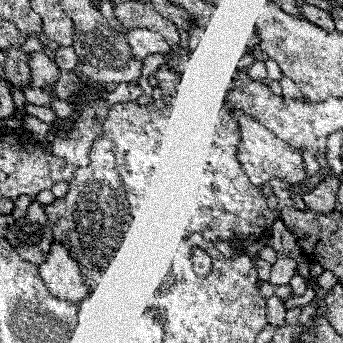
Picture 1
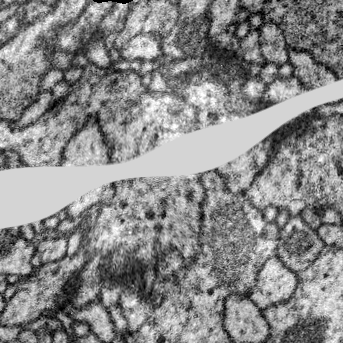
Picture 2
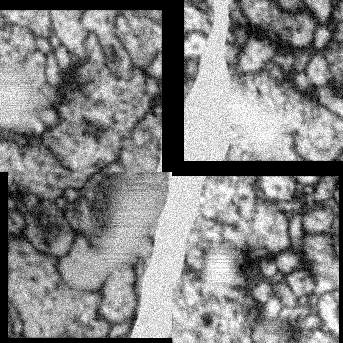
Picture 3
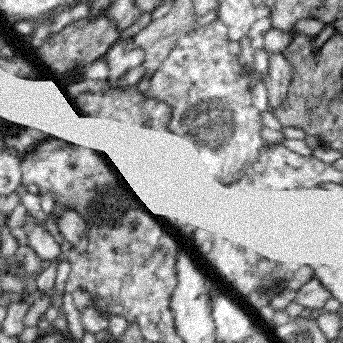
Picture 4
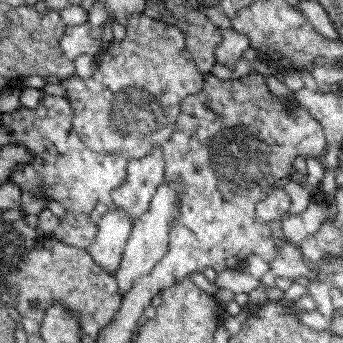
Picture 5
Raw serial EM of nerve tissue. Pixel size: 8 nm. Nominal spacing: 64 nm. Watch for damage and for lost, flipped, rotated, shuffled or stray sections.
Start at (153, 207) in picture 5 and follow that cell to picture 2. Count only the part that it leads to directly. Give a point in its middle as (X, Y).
(246, 324)

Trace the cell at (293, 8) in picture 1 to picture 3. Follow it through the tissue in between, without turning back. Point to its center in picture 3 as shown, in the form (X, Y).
(318, 1)

